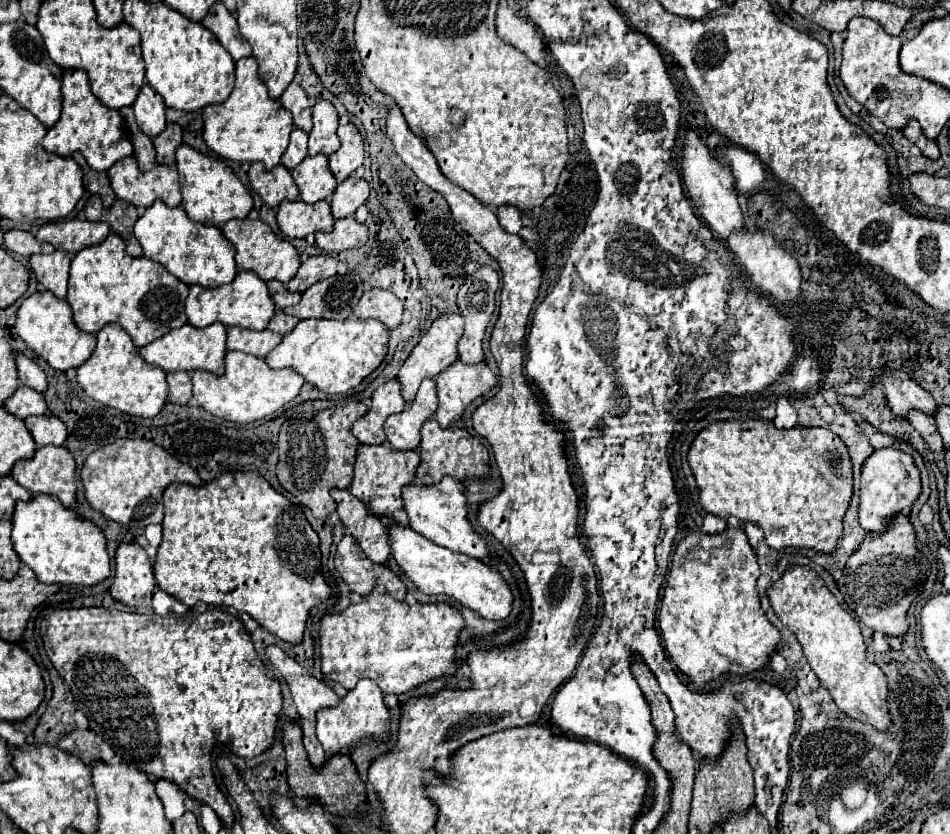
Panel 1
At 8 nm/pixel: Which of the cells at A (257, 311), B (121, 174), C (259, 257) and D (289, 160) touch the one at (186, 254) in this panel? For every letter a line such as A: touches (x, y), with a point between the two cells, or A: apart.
A: touches (214, 287)
B: touches (164, 203)
C: touches (233, 246)
D: apart

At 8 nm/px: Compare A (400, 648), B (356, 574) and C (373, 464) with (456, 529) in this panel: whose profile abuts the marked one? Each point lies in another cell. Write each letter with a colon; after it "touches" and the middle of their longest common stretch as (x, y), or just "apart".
A: apart
B: apart
C: touches (402, 494)

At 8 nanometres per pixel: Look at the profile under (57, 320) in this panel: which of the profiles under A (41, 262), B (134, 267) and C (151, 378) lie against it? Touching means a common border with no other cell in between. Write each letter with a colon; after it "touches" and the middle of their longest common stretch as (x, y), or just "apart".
A: touches (52, 293)
B: touches (74, 322)
C: touches (90, 354)

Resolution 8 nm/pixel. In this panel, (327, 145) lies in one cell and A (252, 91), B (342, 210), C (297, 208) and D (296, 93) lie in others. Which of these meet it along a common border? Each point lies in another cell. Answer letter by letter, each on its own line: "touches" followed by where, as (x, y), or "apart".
A: apart
B: apart
C: apart
D: touches (311, 118)

